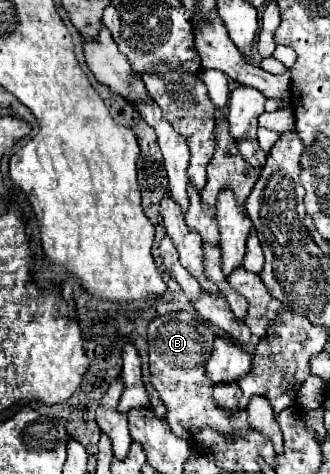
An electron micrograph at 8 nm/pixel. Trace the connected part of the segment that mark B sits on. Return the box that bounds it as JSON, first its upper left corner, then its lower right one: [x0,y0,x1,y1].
[148,312,248,438]

